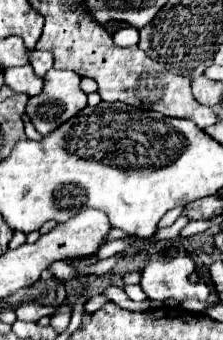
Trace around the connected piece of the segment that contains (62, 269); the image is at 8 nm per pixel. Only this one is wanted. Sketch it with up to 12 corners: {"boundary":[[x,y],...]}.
{"boundary":[[54,262],[52,276],[60,280],[76,278],[76,268],[70,262]]}

